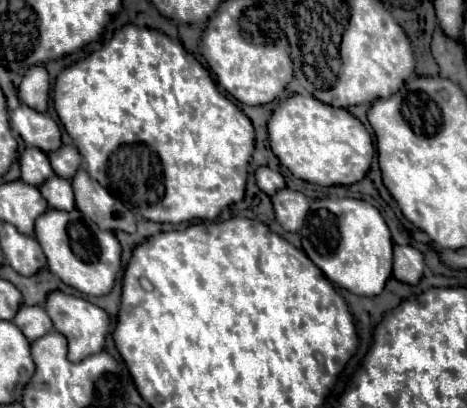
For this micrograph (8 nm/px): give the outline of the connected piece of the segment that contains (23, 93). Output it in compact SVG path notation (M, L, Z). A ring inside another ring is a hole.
M43 65L27 69L19 85L21 103L33 107L35 111L47 111L49 101L49 73Z

